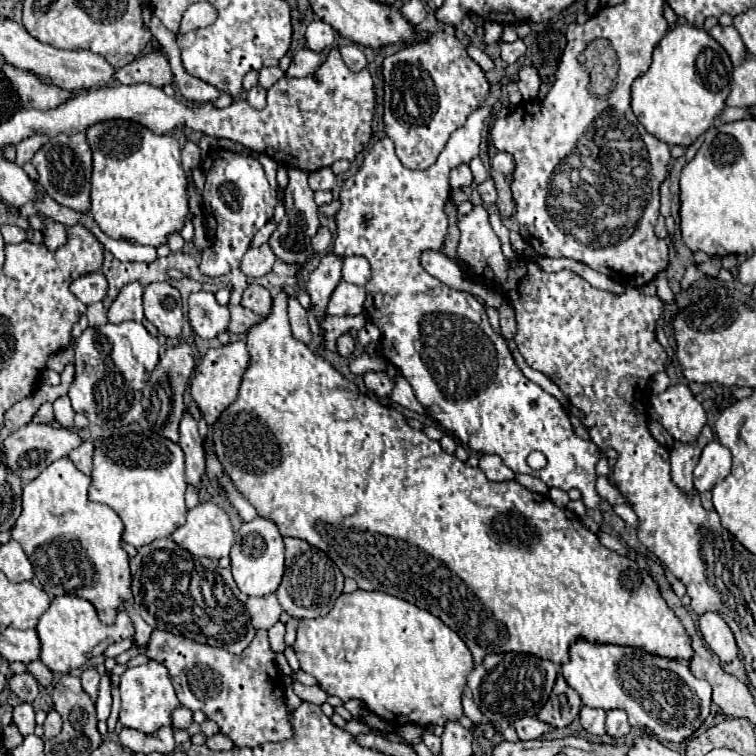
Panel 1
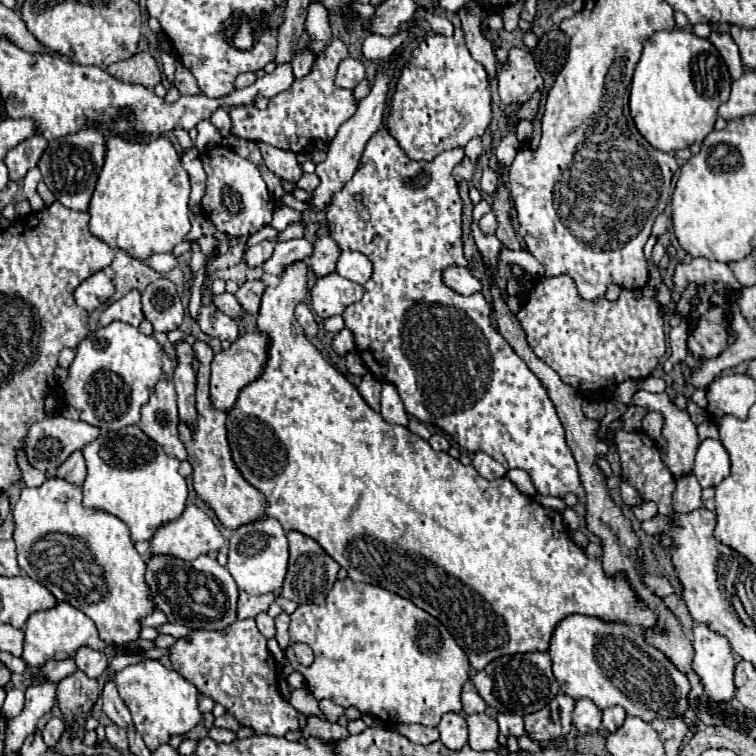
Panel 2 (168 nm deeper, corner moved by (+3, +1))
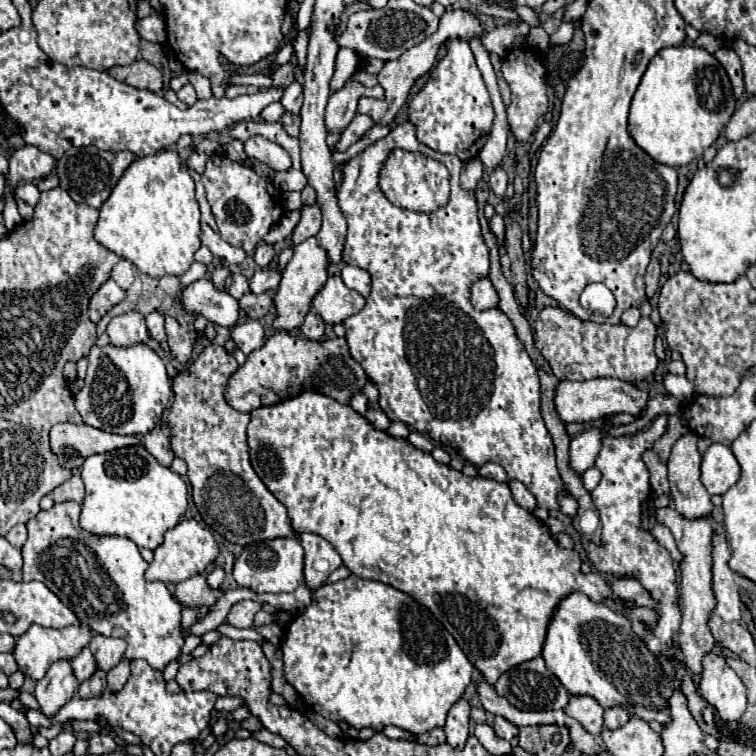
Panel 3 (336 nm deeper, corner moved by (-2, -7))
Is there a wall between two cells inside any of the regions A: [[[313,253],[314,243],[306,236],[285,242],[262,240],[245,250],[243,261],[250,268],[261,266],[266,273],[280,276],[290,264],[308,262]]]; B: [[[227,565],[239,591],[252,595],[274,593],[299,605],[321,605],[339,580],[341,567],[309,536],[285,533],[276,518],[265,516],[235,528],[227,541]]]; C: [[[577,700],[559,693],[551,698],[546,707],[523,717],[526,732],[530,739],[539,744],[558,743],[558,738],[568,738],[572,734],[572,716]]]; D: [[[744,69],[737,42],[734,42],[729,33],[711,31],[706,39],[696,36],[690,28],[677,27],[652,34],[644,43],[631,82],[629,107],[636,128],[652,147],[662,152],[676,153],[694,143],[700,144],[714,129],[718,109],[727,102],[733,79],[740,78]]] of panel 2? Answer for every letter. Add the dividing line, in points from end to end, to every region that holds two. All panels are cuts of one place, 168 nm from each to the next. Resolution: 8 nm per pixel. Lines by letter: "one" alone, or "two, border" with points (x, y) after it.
A: two, border (275, 241), (271, 256), (262, 266)
B: two, border (286, 533), (288, 558), (279, 594)
C: one
D: two, border (706, 39), (720, 54), (732, 79)

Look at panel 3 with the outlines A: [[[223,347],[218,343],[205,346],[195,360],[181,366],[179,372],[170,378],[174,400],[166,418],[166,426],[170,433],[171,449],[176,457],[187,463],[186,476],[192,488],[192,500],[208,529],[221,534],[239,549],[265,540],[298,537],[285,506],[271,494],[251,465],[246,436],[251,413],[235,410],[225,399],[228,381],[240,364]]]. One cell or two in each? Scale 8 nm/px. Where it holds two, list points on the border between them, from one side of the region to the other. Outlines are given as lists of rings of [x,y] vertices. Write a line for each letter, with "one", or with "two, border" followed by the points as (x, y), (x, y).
A: one

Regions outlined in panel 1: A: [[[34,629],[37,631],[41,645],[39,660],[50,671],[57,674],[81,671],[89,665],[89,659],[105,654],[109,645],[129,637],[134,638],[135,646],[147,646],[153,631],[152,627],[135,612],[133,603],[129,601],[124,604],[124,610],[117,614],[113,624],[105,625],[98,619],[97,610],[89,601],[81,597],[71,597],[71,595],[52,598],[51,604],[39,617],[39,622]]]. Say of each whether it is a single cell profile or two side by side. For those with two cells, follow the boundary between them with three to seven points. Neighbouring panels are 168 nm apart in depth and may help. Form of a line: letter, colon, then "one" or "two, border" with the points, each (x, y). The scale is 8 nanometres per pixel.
A: two, border (125, 609), (133, 623), (134, 633), (132, 636)

